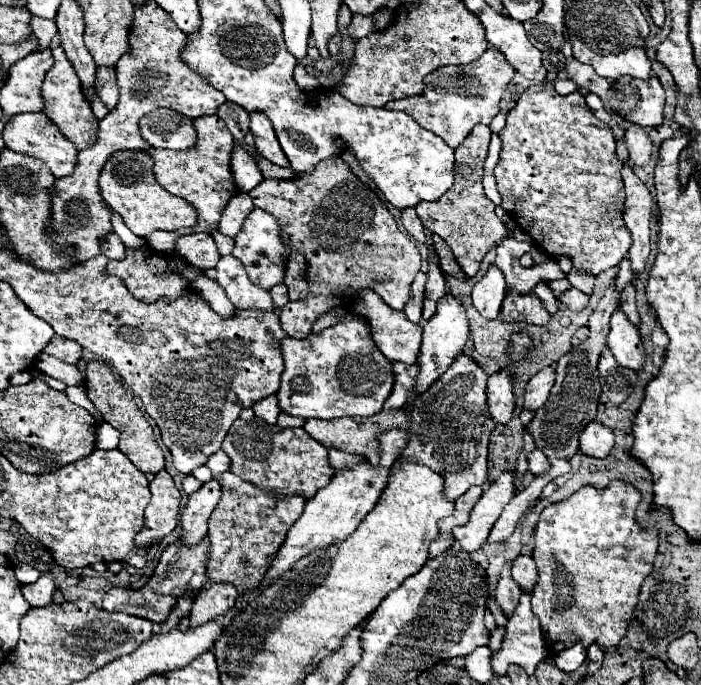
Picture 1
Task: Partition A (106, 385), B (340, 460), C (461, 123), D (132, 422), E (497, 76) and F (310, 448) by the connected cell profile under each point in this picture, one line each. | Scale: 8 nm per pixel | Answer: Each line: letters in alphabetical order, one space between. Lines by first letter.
A D
B
C E
F

